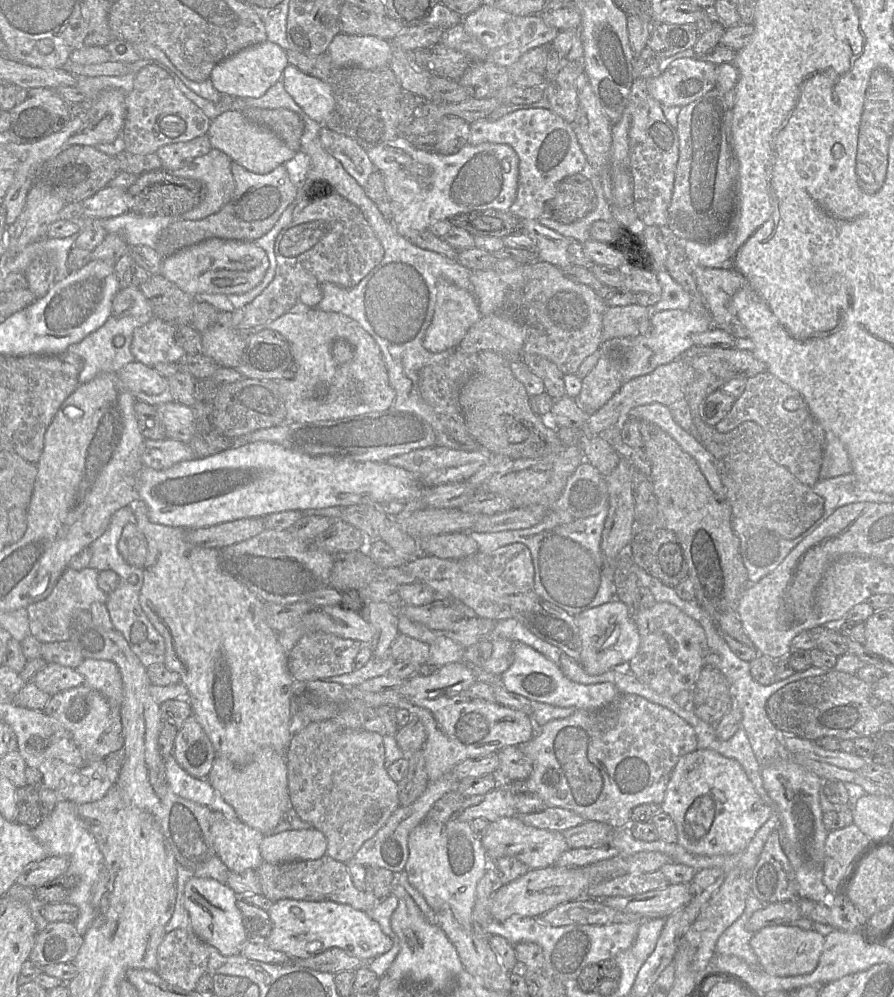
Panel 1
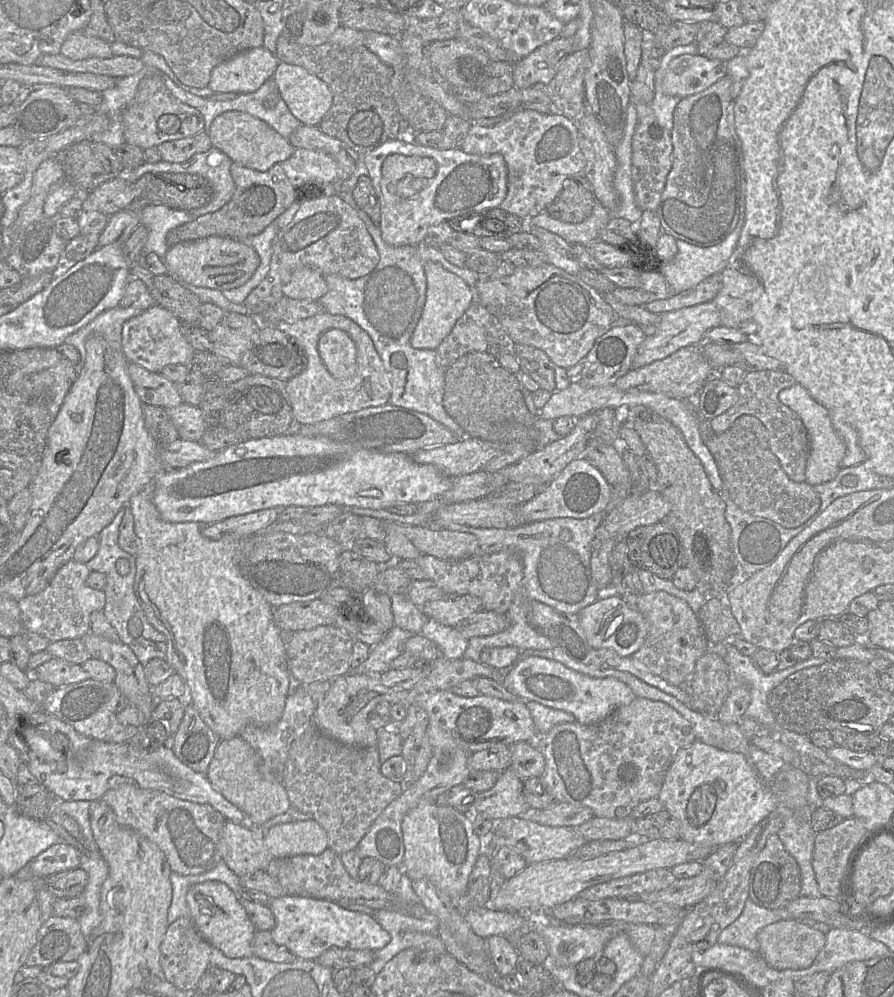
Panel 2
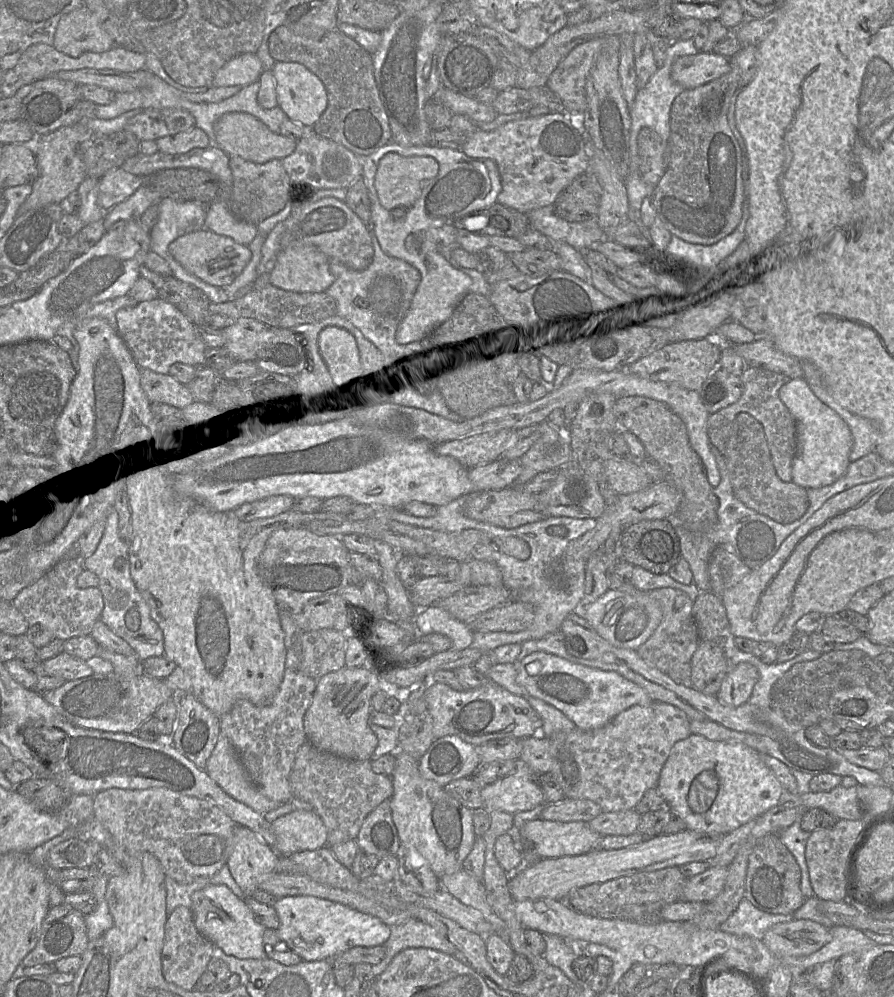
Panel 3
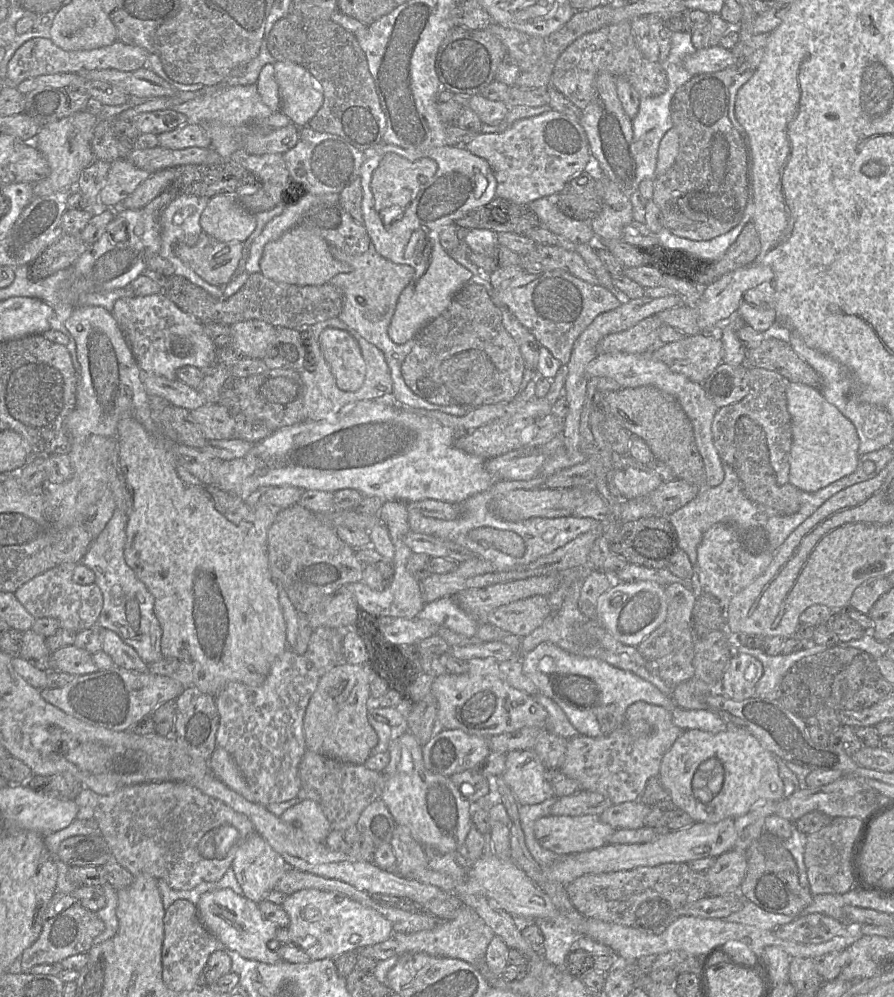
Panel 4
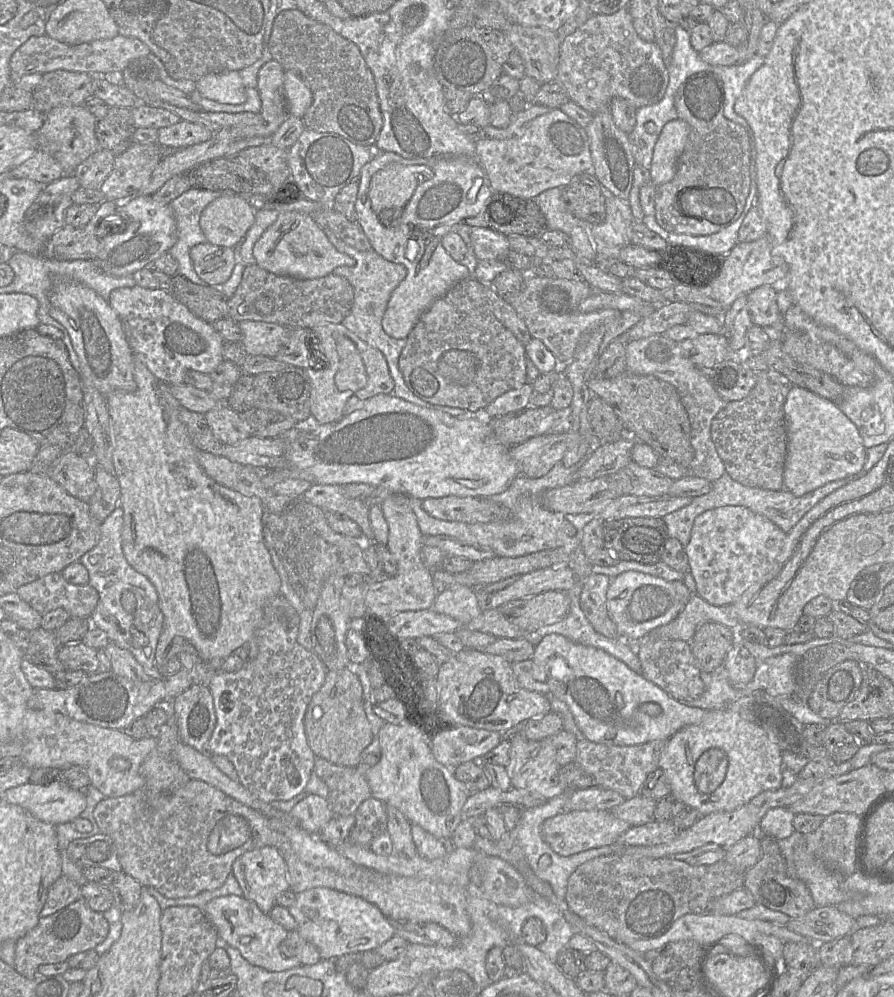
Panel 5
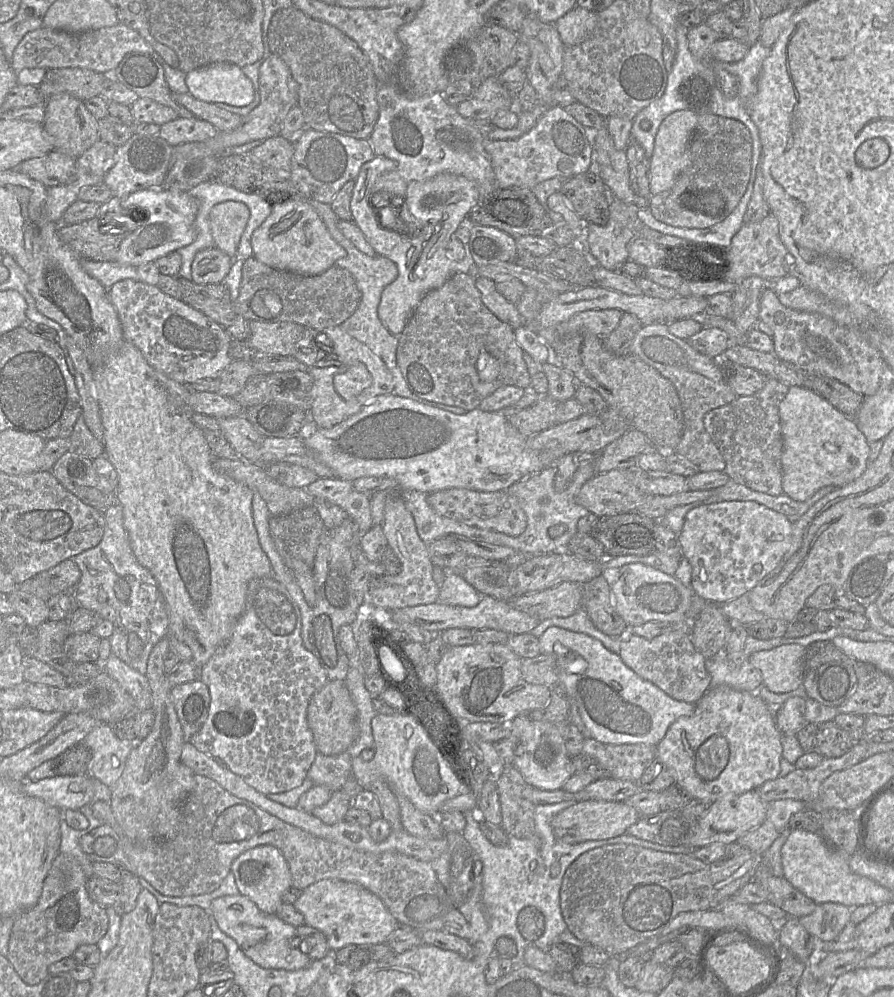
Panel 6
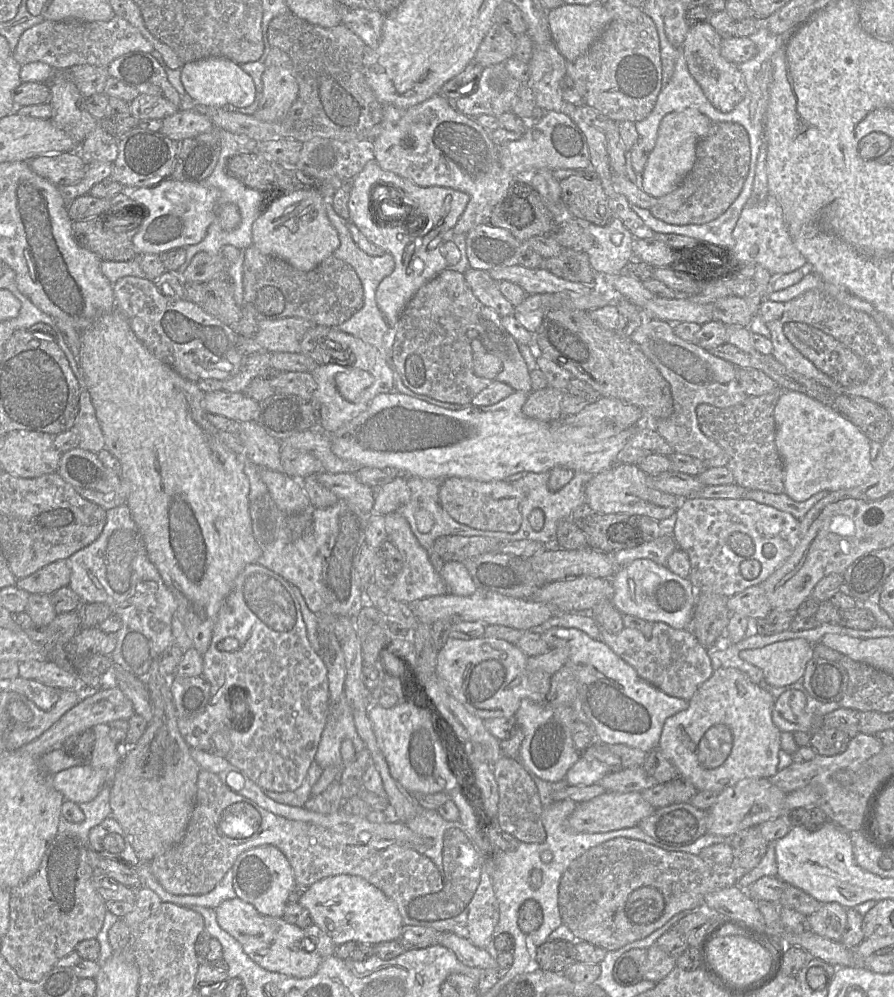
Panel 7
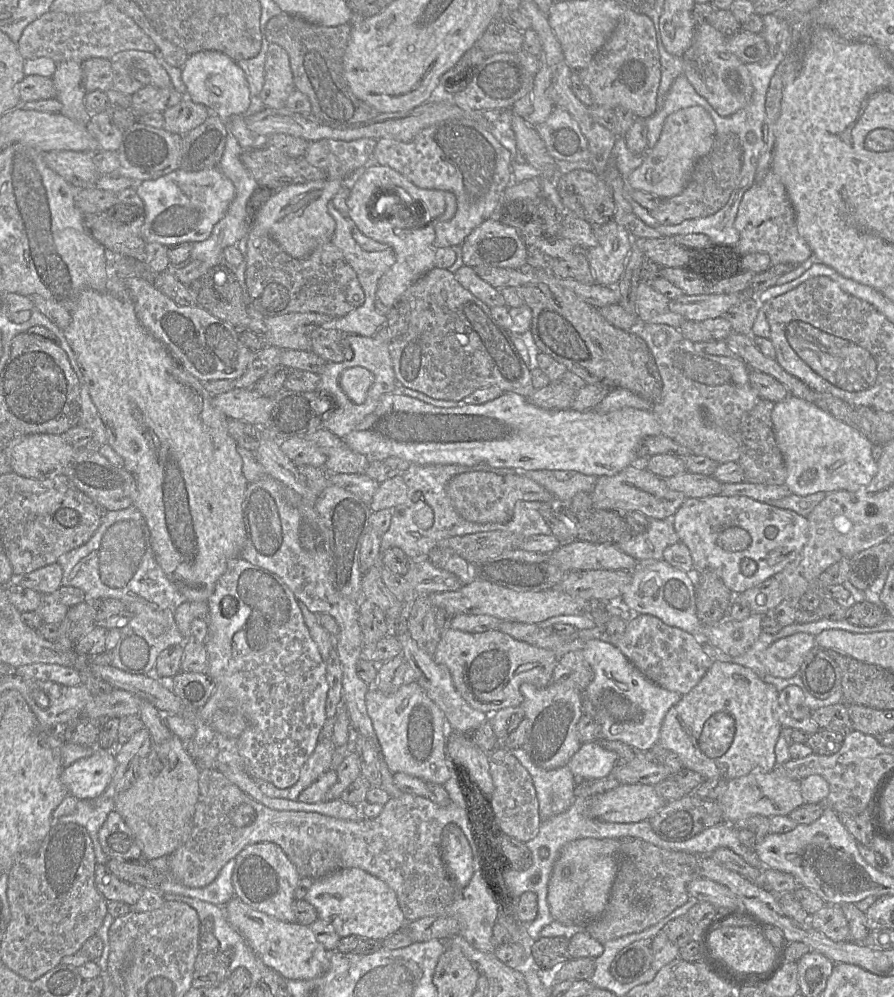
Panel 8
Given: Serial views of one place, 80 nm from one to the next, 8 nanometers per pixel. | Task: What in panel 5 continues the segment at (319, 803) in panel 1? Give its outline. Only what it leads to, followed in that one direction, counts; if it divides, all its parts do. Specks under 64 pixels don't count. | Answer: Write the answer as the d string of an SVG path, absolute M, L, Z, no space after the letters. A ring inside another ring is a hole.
M316 757L313 772L329 789L327 801L333 816L355 815L360 804L372 796L360 767L341 766Z

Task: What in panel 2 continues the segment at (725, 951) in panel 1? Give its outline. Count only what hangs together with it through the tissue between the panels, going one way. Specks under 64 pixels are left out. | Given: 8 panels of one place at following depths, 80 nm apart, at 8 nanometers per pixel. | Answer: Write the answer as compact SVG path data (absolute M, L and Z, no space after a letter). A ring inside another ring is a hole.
M748 898L741 915L721 932L717 943L759 953L758 932L780 920L772 910L759 906Z

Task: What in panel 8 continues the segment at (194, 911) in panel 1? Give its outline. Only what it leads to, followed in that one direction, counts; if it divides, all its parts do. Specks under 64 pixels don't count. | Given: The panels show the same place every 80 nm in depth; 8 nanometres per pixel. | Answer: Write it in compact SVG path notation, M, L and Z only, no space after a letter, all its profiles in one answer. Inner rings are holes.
M237 896L230 899L223 909L229 923L245 938L257 957L284 979L308 980L329 969L330 952L318 942L309 926L278 920L252 908Z

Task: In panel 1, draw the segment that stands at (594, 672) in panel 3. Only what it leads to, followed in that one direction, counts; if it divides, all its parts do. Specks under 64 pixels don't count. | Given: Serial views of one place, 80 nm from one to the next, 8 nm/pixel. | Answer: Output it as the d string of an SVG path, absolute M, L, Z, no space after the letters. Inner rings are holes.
M523 643L513 645L512 664L501 674L501 683L509 692L532 702L558 707L575 707L576 709L598 709L621 695L616 686L610 682L580 684L571 681L559 666Z

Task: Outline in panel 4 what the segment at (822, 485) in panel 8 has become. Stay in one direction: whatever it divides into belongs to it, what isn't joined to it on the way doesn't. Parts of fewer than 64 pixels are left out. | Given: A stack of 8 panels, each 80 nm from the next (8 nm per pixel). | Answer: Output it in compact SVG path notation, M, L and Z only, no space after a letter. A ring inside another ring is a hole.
M790 383L786 399L792 426L789 483L802 492L814 492L853 473L860 443L853 423L823 397L820 389Z

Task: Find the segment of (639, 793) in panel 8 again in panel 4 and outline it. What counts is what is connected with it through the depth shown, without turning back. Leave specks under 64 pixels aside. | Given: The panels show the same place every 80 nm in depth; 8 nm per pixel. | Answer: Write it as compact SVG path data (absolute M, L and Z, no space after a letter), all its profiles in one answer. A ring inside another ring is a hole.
M598 815L552 816L538 819L534 824L534 835L538 843L558 855L571 855L600 848L616 830L604 823Z

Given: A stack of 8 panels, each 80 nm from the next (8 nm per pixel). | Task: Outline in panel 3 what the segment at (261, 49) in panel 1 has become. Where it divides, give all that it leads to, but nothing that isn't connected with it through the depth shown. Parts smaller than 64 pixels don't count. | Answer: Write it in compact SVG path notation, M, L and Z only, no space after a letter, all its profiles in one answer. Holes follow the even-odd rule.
M256 53L238 55L220 68L212 87L246 86L256 82L263 72L263 65Z

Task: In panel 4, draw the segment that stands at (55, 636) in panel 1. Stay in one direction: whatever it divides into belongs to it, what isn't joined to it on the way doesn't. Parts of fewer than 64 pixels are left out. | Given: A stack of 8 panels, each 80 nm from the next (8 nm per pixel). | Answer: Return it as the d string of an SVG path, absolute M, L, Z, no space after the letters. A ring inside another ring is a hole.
M63 563L51 568L20 586L15 591L17 600L35 618L55 618L60 627L80 632L97 626L103 607L103 596L95 583L80 585L73 581L76 563Z

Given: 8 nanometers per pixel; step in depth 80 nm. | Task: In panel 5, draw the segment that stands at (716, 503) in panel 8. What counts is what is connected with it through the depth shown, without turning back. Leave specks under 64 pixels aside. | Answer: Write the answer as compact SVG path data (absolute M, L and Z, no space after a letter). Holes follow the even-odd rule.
M722 506L700 514L685 547L696 594L715 606L732 605L776 566L786 536L768 518L743 506Z

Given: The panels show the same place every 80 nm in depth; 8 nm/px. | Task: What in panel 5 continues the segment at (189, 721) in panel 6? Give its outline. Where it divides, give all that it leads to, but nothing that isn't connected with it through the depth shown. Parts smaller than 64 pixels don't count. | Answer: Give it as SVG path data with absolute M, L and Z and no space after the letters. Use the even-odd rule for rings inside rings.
M193 683L172 700L181 742L207 753L216 725L213 697L204 684Z

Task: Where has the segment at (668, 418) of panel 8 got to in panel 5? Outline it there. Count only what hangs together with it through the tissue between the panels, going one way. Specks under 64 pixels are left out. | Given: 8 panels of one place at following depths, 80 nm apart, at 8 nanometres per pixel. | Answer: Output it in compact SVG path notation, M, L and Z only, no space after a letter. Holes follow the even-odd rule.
M662 334L629 341L626 347L626 371L635 375L655 376L676 388L691 424L691 444L695 457L690 466L690 474L714 483L726 470L711 438L711 423L728 402L718 395L708 377L708 372L695 366L683 354L678 343Z

